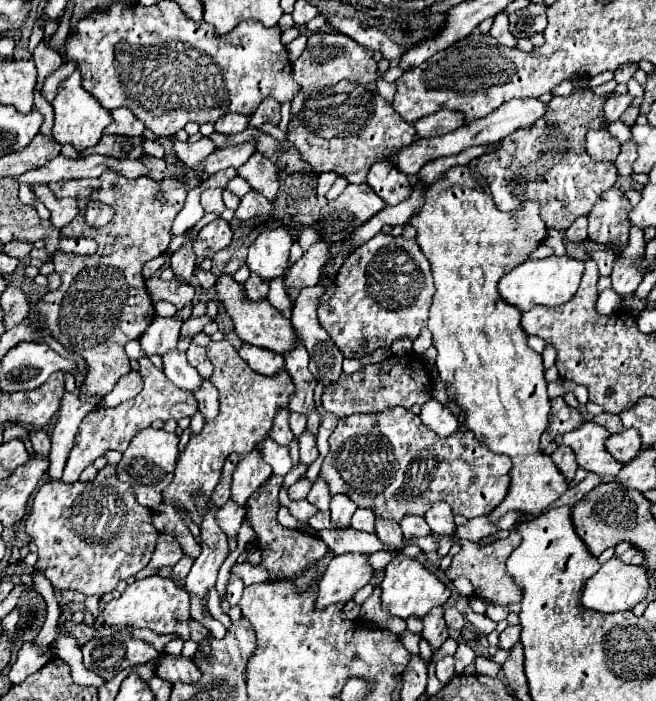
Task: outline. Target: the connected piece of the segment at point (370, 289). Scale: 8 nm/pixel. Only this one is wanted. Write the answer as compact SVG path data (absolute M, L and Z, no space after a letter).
M376 234L350 254L336 278L336 294L326 306L318 306L318 320L344 358L362 358L376 348L390 348L398 338L416 340L428 326L434 282L430 262L414 238Z

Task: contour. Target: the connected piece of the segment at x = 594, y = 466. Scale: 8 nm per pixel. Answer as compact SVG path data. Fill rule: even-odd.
M584 422L582 428L572 430L564 436L558 436L558 444L566 444L574 450L576 462L580 468L600 474L600 476L616 476L622 470L622 462L618 462L604 446L608 432L604 426L598 426L594 422Z

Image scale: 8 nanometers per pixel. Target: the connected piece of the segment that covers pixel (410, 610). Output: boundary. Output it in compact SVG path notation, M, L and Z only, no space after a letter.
M396 554L392 562L386 566L386 574L380 588L382 588L382 608L388 614L400 616L404 620L410 616L424 618L430 612L430 608L442 606L450 598L450 590L432 572L428 572L418 560L408 558L404 554Z

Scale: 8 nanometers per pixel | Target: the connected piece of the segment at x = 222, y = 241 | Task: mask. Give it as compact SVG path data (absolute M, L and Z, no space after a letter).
M218 218L198 232L198 236L192 244L192 250L198 258L212 258L218 250L226 248L230 244L230 240L232 240L230 224L222 218Z

